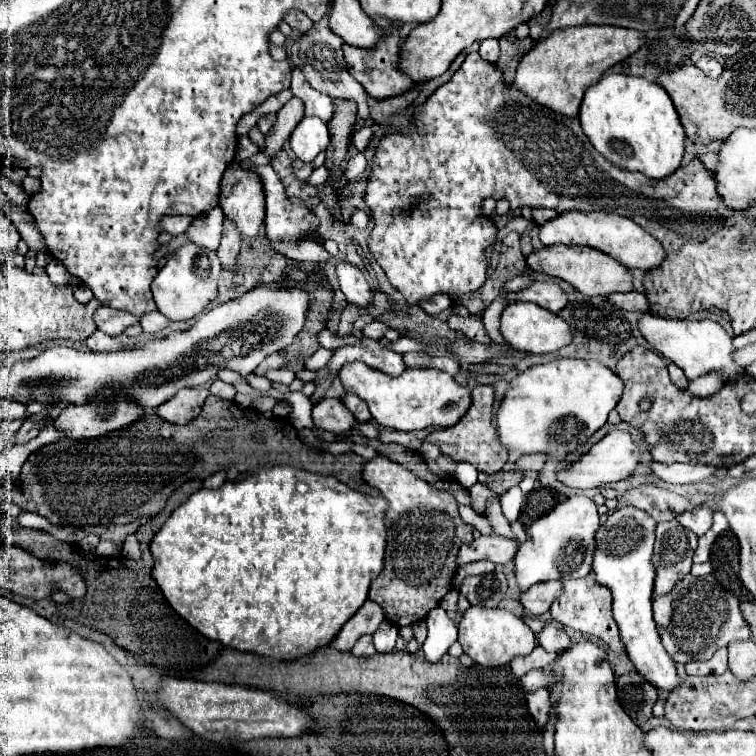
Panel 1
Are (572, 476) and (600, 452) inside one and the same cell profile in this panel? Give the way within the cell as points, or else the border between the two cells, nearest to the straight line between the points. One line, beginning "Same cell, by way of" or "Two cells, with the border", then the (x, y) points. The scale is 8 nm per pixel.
Same cell, by way of (587, 467)

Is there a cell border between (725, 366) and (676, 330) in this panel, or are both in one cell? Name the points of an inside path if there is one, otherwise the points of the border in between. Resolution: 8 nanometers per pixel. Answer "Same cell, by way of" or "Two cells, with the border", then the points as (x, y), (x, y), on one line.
Same cell, by way of (703, 355)

